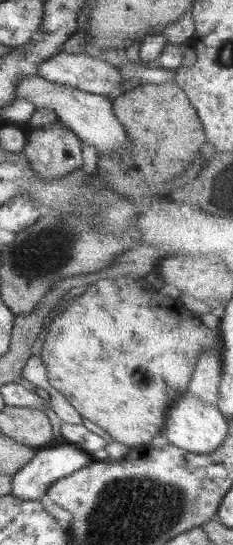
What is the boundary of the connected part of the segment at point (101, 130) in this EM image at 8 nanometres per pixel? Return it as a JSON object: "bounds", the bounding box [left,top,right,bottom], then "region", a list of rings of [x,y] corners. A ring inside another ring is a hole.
{"bounds":[17,76,127,153],"region":[[[23,76],[17,84],[17,98],[33,101],[36,109],[53,110],[59,121],[69,127],[81,140],[88,140],[101,153],[119,152],[127,144],[127,136],[123,126],[117,121],[112,101],[106,95],[91,94],[73,87],[49,82],[35,76]]]}

